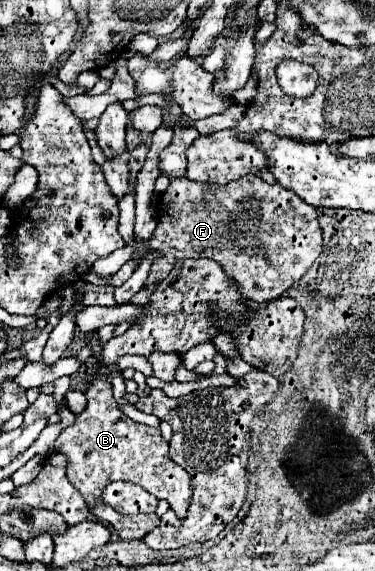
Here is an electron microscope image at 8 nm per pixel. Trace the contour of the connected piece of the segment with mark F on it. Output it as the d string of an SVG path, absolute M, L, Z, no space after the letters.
M254 174L210 190L186 176L174 178L160 196L156 218L158 226L148 246L150 250L160 250L160 256L152 262L144 288L162 282L172 268L172 260L200 256L220 262L228 278L240 286L244 298L262 304L280 298L322 252L316 208L302 202L292 190L280 184L266 184Z

